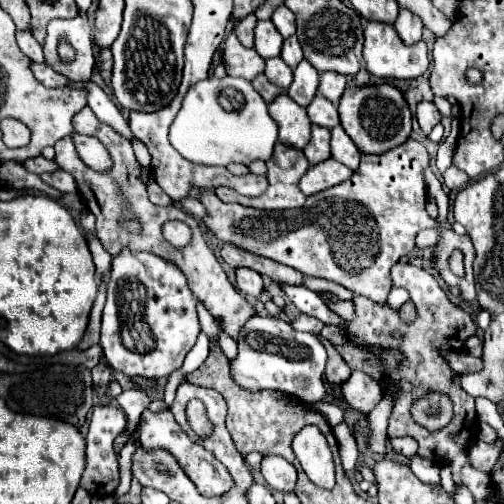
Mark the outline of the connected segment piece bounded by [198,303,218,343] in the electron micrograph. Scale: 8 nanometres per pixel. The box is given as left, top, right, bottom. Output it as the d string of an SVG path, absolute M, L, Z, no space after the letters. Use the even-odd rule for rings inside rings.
M198 303L198 317L202 323L202 331L208 335L208 341L214 343L214 339L218 339L218 323L214 321L212 315L208 315L208 311L204 309L202 303Z

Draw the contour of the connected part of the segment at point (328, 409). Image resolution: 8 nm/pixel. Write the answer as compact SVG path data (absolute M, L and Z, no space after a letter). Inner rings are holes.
M306 403L304 407L322 413L324 419L330 423L330 427L336 427L342 421L342 407L336 403Z

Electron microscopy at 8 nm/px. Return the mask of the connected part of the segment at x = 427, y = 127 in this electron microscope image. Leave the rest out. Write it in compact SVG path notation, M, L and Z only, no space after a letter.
M422 101L422 103L418 103L416 117L418 117L420 129L422 129L426 135L432 131L432 127L434 127L436 123L440 123L440 111L436 109L436 105L434 105L432 101Z

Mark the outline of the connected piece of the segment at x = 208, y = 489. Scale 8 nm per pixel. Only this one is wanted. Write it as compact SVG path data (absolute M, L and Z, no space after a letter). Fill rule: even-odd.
M166 409L166 411L160 411L160 413L152 413L152 411L144 411L140 423L138 423L138 441L146 447L146 449L154 449L154 447L162 447L166 451L170 451L178 463L182 465L182 469L186 471L186 475L190 479L194 479L194 485L198 487L198 491L206 497L218 497L218 495L224 495L226 491L230 491L232 487L232 477L230 473L226 471L226 467L222 463L216 461L216 457L212 453L208 453L202 445L190 441L190 437L178 427L178 423L174 421L172 413Z

